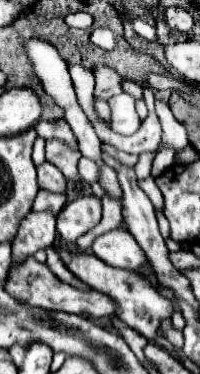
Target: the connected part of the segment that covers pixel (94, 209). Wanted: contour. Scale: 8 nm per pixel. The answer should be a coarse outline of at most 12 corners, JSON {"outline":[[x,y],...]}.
{"outline":[[83,195],[57,215],[57,231],[75,243],[101,221],[101,199]]}

